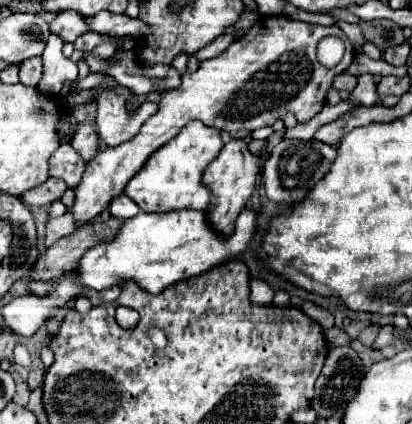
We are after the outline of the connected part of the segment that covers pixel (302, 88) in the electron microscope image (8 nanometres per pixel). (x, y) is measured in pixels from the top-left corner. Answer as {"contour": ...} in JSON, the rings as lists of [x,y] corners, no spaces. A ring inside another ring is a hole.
{"contour":[[[262,17],[226,51],[208,61],[202,61],[196,73],[182,75],[180,87],[158,91],[158,111],[142,125],[138,135],[118,147],[106,147],[88,163],[82,183],[76,187],[76,201],[72,207],[76,223],[84,225],[108,209],[110,201],[124,193],[124,187],[142,169],[148,157],[158,147],[174,139],[190,121],[198,119],[204,125],[230,133],[240,129],[254,131],[272,125],[288,111],[298,119],[298,123],[310,121],[316,113],[322,111],[334,77],[342,73],[354,59],[354,51],[348,43],[340,65],[332,69],[322,67],[316,61],[316,33],[320,33],[320,27],[310,27],[310,23],[304,21],[290,21],[286,17]]]}

